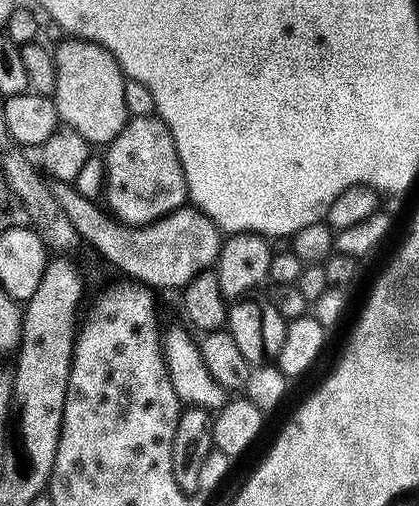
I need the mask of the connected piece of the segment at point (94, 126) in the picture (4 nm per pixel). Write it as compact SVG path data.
M64 38L60 45L55 45L54 55L56 57L56 109L61 121L67 127L74 129L82 138L86 138L89 146L107 146L112 143L118 134L129 122L129 114L126 106L126 90L124 72L118 66L115 58L95 40L85 40L83 38Z

